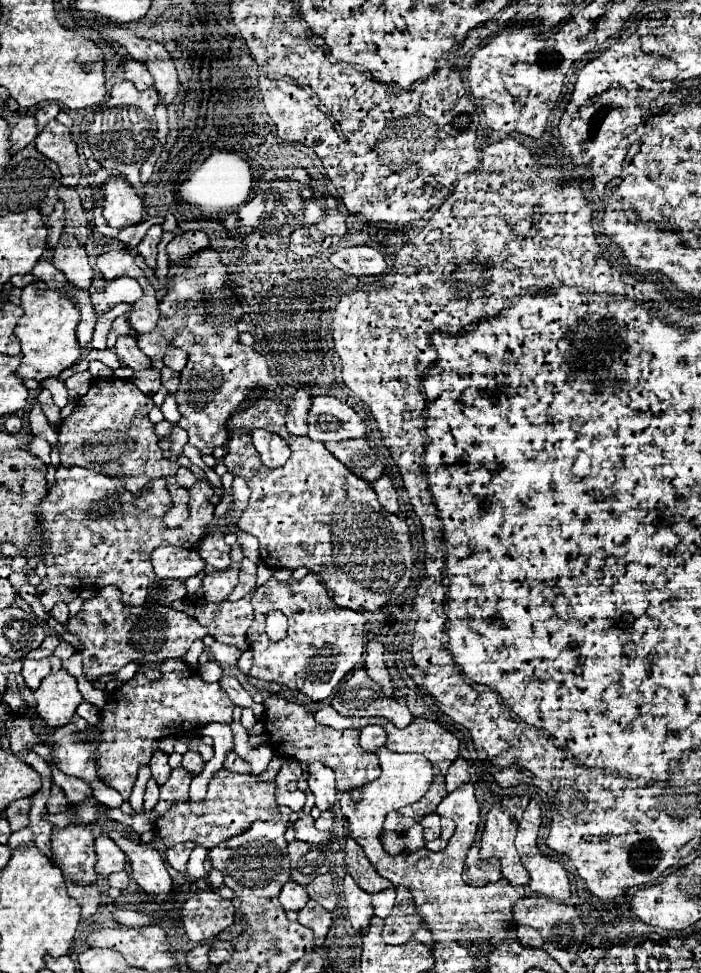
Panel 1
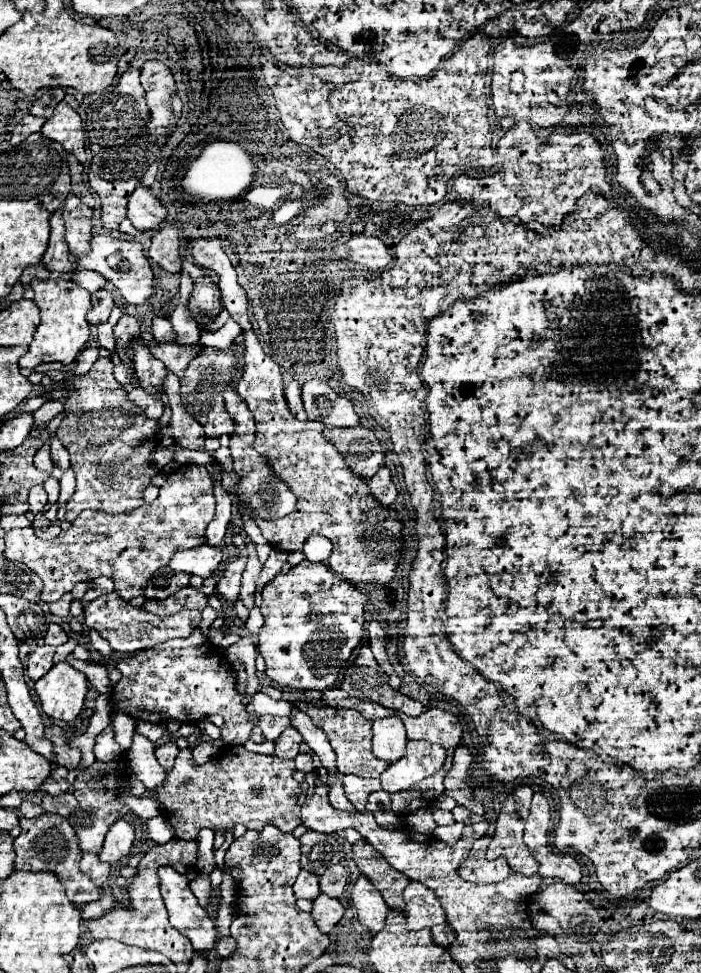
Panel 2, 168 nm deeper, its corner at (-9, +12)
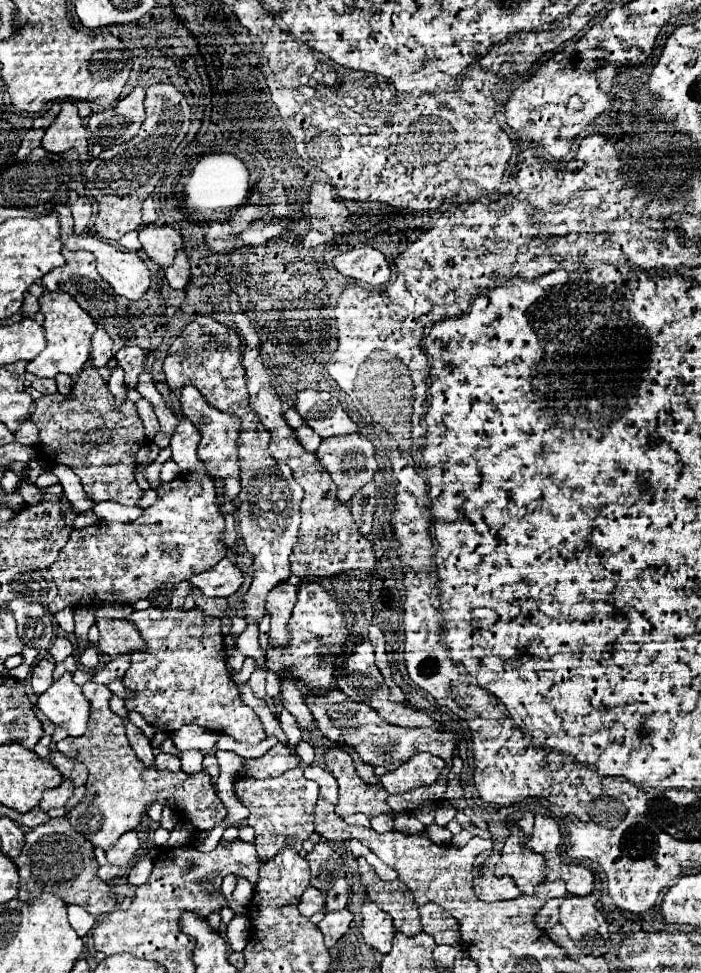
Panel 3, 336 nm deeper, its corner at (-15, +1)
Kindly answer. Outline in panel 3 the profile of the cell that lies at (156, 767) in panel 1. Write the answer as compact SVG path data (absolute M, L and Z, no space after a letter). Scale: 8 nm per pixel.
M159 754L155 760L155 766L159 770L167 770L167 772L179 772L181 770L181 760L179 756L171 756L171 754Z

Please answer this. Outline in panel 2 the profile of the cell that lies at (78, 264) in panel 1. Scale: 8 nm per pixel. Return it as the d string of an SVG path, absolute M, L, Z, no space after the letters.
M71 193L63 205L63 219L65 241L69 245L71 255L85 255L91 247L91 209Z

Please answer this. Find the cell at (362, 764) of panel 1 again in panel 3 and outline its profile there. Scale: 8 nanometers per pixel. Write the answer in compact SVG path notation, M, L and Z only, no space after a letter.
M341 744L341 748L353 758L353 764L355 764L355 770L357 770L357 774L359 774L359 778L363 778L363 782L367 782L367 784L375 784L375 782L379 782L379 776L375 774L375 766L373 764L367 764L367 762L363 762L361 758L359 758L359 754L355 752L355 748L353 746L347 746L347 744Z

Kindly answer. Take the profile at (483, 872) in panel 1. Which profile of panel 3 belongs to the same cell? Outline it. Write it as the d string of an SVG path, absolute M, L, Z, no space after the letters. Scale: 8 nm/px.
M481 854L475 864L473 864L473 888L477 898L485 900L485 902L495 902L495 900L511 900L517 898L521 892L515 886L513 878L503 876L497 878L493 874L493 860L485 858L485 854Z

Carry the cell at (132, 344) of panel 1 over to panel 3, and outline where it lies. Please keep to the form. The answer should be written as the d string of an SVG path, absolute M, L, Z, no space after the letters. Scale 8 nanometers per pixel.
M175 414L177 426L175 434L171 436L171 450L173 450L173 460L179 464L181 472L207 472L205 464L197 456L197 446L199 446L199 432L195 426L181 414Z

